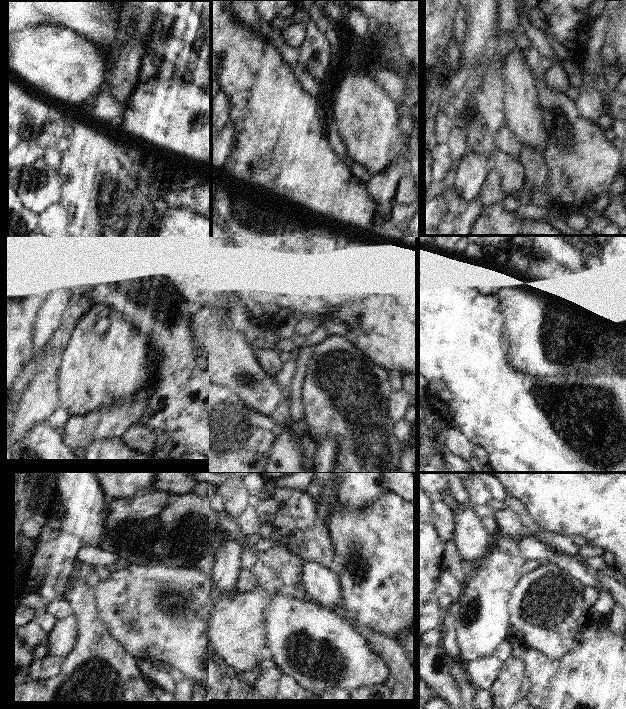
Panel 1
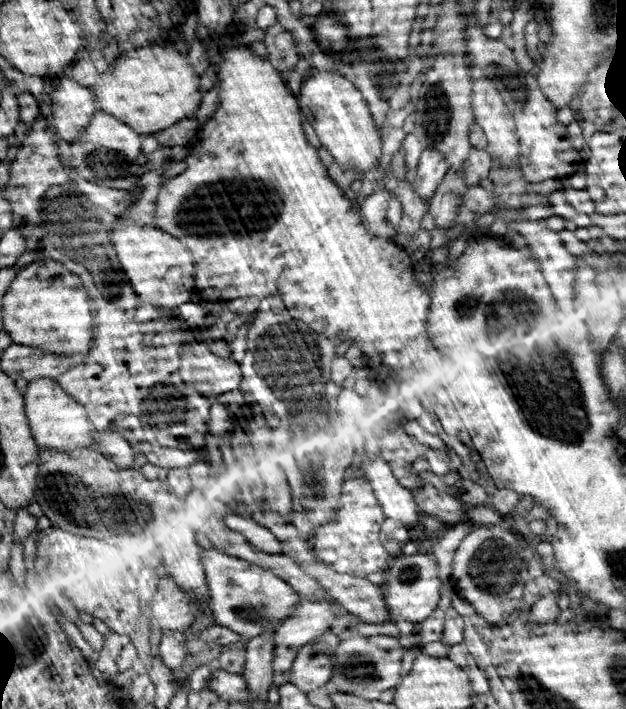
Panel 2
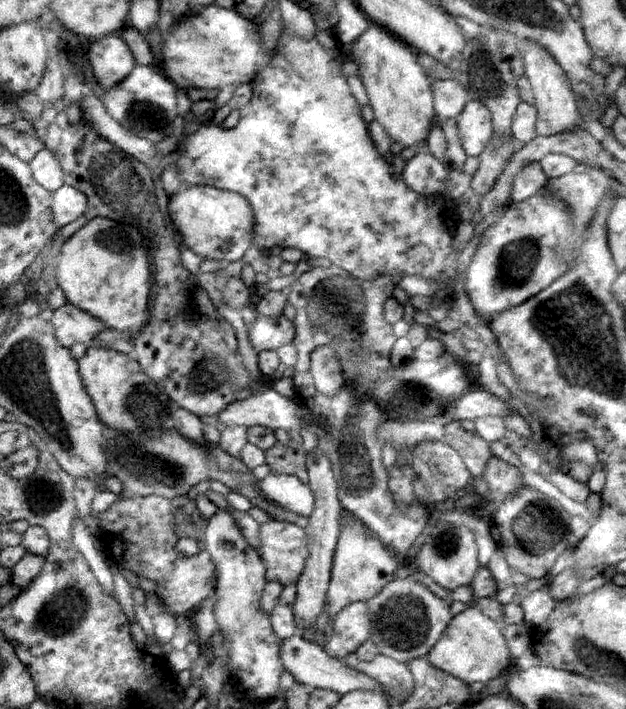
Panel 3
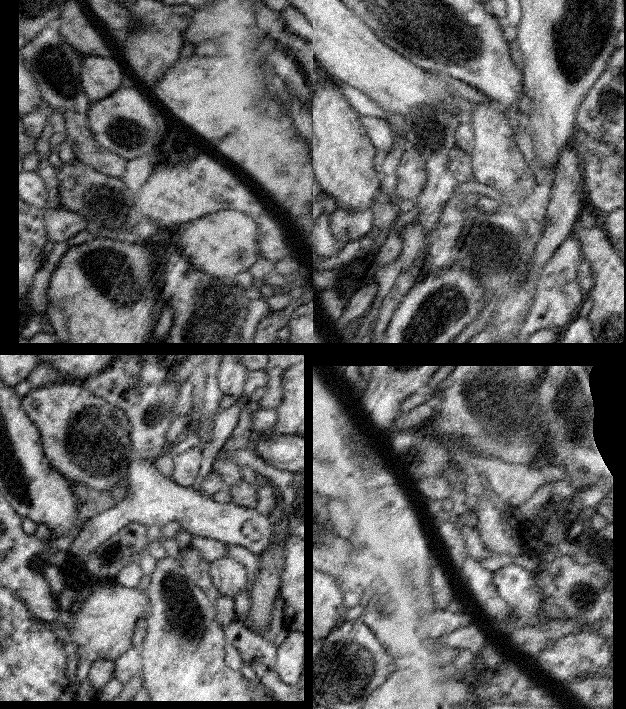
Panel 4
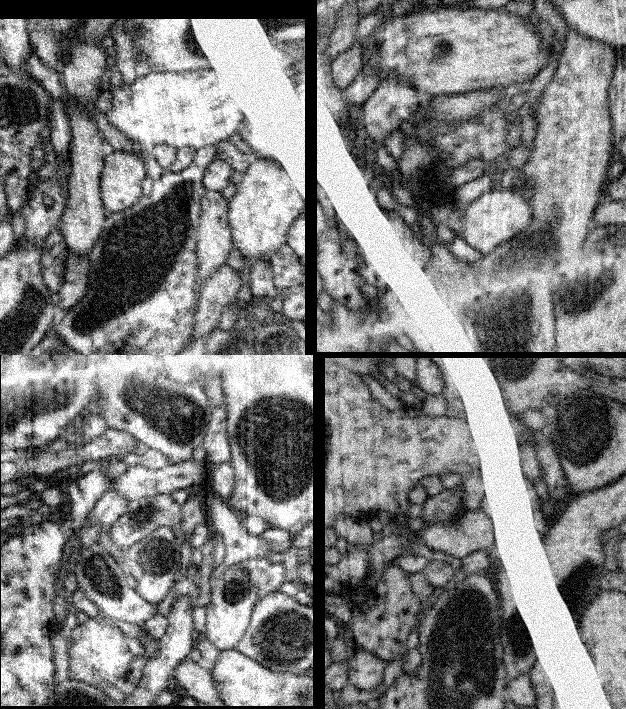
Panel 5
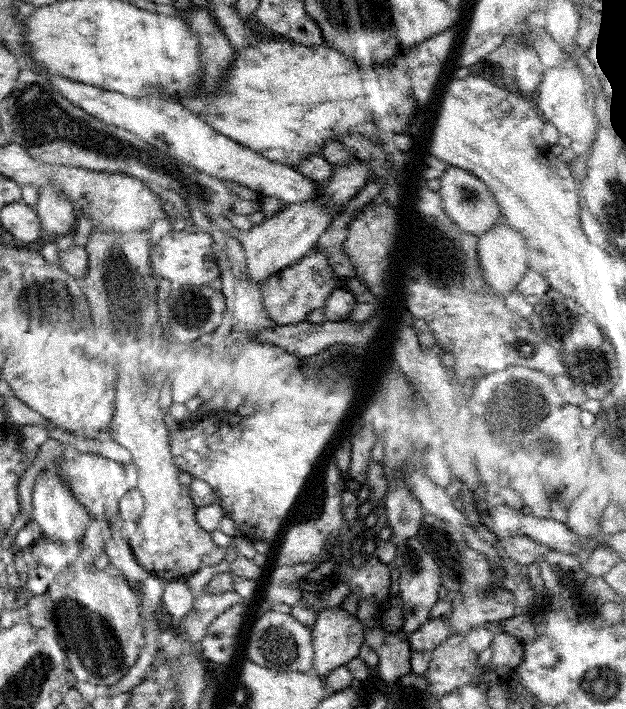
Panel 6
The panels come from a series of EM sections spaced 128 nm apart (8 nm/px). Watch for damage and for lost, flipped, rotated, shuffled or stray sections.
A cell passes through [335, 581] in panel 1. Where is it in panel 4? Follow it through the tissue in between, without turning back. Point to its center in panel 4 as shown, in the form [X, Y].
[155, 501]

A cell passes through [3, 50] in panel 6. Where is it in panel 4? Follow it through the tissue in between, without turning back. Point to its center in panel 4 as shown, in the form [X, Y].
[101, 77]

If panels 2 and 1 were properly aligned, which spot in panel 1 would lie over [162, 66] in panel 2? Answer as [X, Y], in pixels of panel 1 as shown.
[192, 105]

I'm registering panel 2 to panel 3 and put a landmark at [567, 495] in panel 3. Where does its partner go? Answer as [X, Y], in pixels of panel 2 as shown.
[521, 542]

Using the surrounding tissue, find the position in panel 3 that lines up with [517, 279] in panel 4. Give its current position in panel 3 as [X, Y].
[582, 235]

